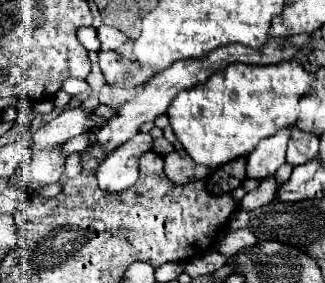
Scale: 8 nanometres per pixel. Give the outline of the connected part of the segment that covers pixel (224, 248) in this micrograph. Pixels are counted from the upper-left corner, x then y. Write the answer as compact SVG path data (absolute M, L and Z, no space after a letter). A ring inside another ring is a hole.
M235 230L235 232L227 232L221 240L219 240L219 244L217 244L217 250L219 252L239 252L239 250L243 250L243 248L249 248L249 246L253 246L257 242L257 238L253 236L253 232L249 232L249 230Z

